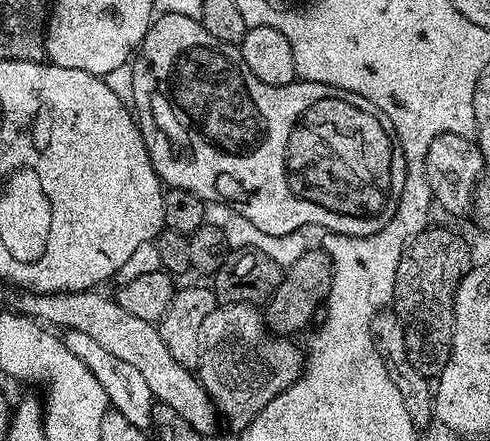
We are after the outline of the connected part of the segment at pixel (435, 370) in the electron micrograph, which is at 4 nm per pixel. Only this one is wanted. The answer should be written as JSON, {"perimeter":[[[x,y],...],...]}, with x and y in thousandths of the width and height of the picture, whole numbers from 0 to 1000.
{"perimeter":[[[910,526],[871,528],[861,542],[841,553],[837,569],[822,583],[820,608],[814,608],[812,687],[824,735],[831,735],[831,780],[839,794],[839,821],[861,853],[894,855],[898,844],[920,819],[920,769],[929,746],[929,705],[920,701],[920,667],[929,655],[931,635],[943,626],[953,605],[953,569],[929,535]]]}

